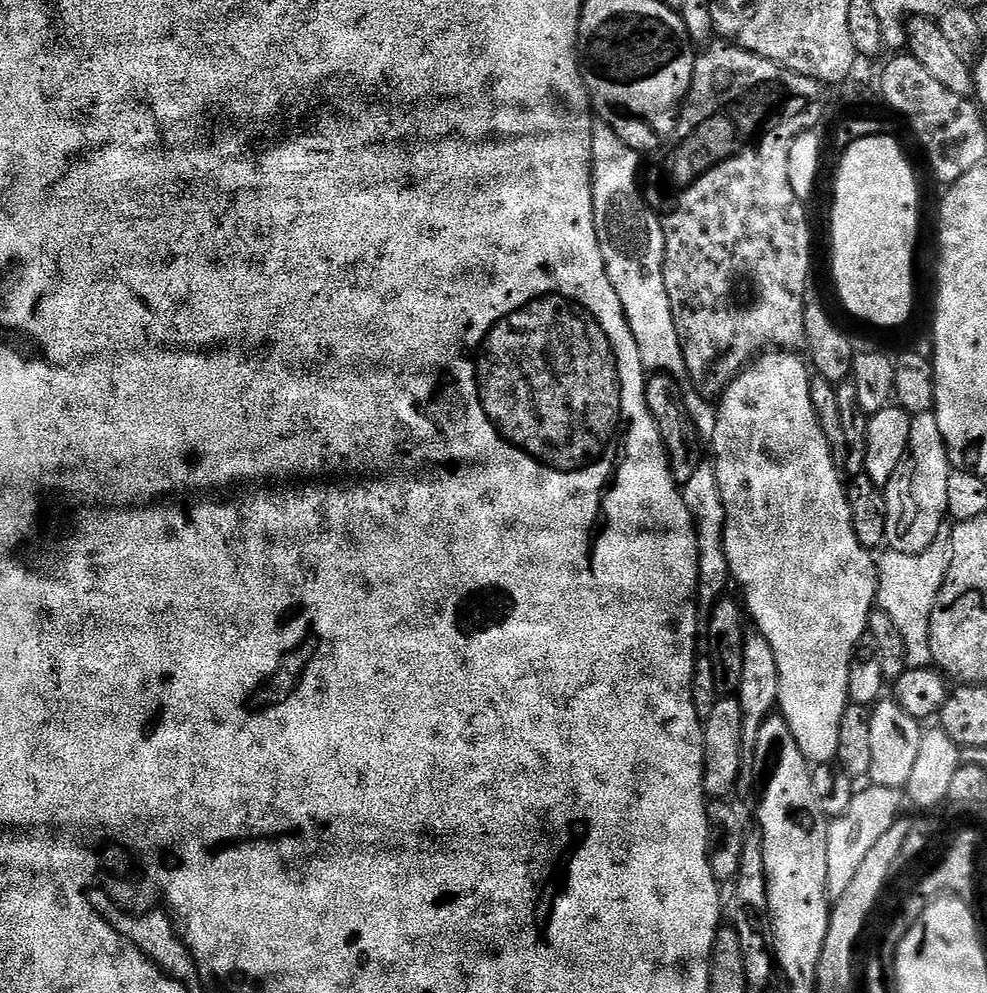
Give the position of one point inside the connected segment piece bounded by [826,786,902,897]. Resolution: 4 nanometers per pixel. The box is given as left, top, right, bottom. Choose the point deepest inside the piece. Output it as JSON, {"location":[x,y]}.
{"location":[872,811]}

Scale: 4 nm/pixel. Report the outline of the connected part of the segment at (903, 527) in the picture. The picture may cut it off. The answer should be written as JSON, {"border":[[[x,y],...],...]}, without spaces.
{"border":[[[935,411],[912,416],[908,425],[907,451],[898,462],[884,492],[884,509],[888,515],[884,544],[891,551],[901,552],[907,556],[921,556],[941,535],[940,523],[945,523],[948,510],[946,506],[946,482],[948,481],[949,471],[948,450],[944,447],[944,439],[938,430]]]}

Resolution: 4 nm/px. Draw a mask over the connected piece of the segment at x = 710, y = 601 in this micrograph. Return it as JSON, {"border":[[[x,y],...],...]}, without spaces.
{"border":[[[697,463],[694,474],[690,474],[690,478],[682,485],[682,495],[696,525],[696,541],[700,551],[700,579],[696,581],[696,595],[701,605],[712,606],[727,593],[724,591],[730,585],[730,573],[724,553],[724,503],[718,490],[715,467],[711,463]]]}

